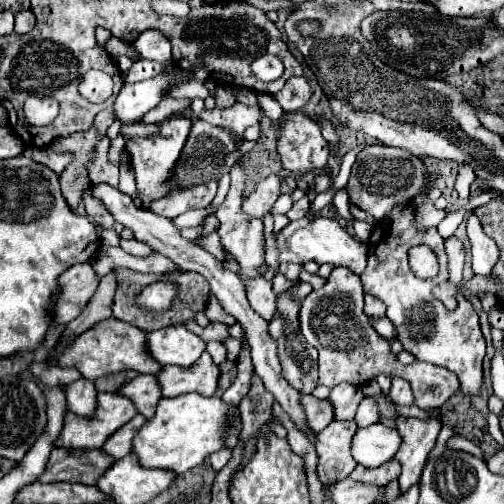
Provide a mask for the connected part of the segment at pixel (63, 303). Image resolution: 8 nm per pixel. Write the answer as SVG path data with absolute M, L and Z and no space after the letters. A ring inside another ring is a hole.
M90 262L74 264L60 276L62 294L54 302L54 322L68 324L72 322L88 304L92 294L98 288L98 274Z

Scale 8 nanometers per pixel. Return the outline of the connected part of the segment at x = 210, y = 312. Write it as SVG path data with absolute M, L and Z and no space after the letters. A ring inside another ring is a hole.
M210 296L208 308L206 308L204 314L206 314L206 318L208 318L210 322L224 322L224 324L228 324L228 326L236 324L236 320L234 320L230 314L226 314L226 310L220 306L220 302L218 302L214 296Z

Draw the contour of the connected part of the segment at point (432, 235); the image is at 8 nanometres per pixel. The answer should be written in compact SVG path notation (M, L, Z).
M404 204L394 208L382 226L376 224L368 242L368 266L360 274L362 286L368 294L380 298L386 304L386 316L394 324L396 340L404 346L406 352L410 352L416 360L448 368L458 376L460 390L464 394L478 394L482 386L482 360L486 354L486 342L478 326L478 314L466 300L462 300L456 310L446 310L444 304L434 298L432 282L420 280L410 272L408 250L416 244L428 244L438 256L442 272L440 278L448 278L442 236L436 228L430 228L428 232L418 232L412 226L412 218L414 208L410 204Z

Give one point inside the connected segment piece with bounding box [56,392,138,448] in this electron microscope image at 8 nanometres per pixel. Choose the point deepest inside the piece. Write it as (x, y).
(114, 410)

